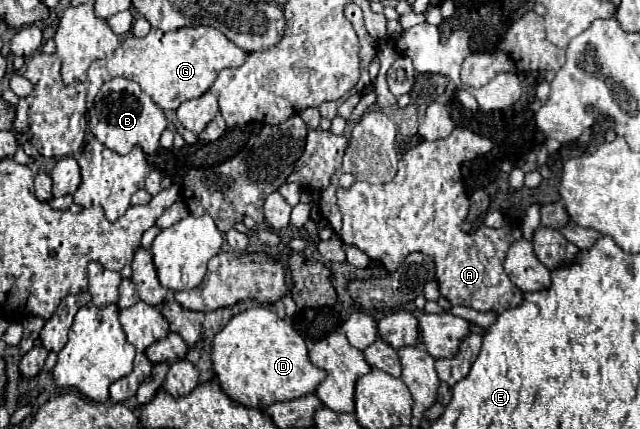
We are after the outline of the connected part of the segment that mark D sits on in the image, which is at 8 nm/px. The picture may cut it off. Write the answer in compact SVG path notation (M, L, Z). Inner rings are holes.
M268 307L246 309L228 321L212 341L212 367L228 397L256 409L314 393L326 377L310 363L304 339Z

